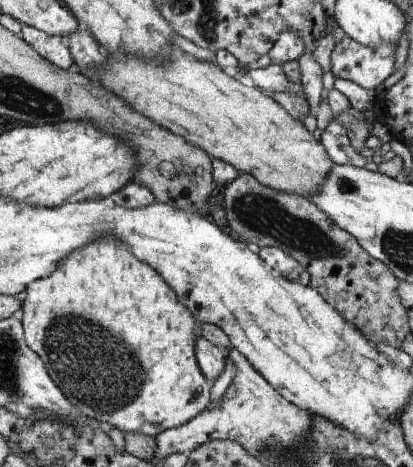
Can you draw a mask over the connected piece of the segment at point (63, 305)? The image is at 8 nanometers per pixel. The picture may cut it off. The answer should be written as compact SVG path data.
M110 235L94 239L87 245L73 250L47 277L31 282L26 288L26 298L21 304L23 312L23 331L26 335L27 345L46 363L48 374L54 379L56 386L60 387L64 396L71 404L79 409L80 414L103 422L110 427L116 427L127 432L139 432L155 437L166 429L179 427L191 421L197 414L208 408L211 401L211 384L200 370L199 361L195 354L199 330L197 320L188 307L177 298L175 290L164 280L156 269L147 262L136 257L133 250L120 239Z

